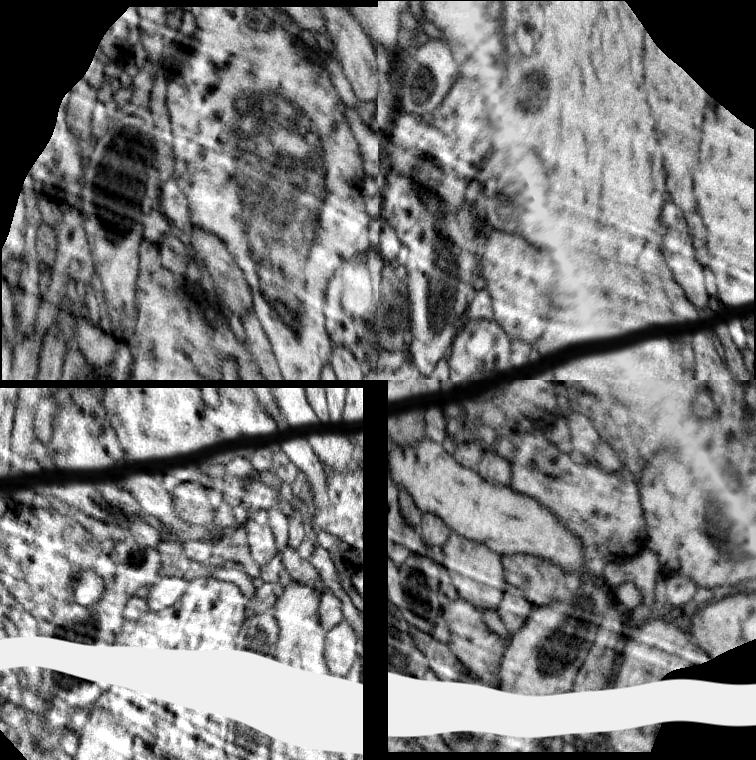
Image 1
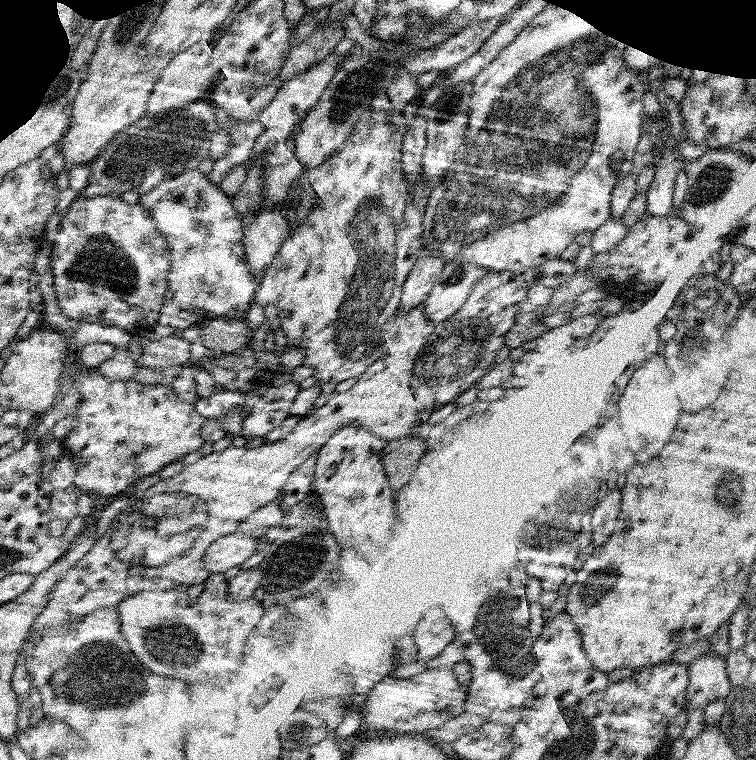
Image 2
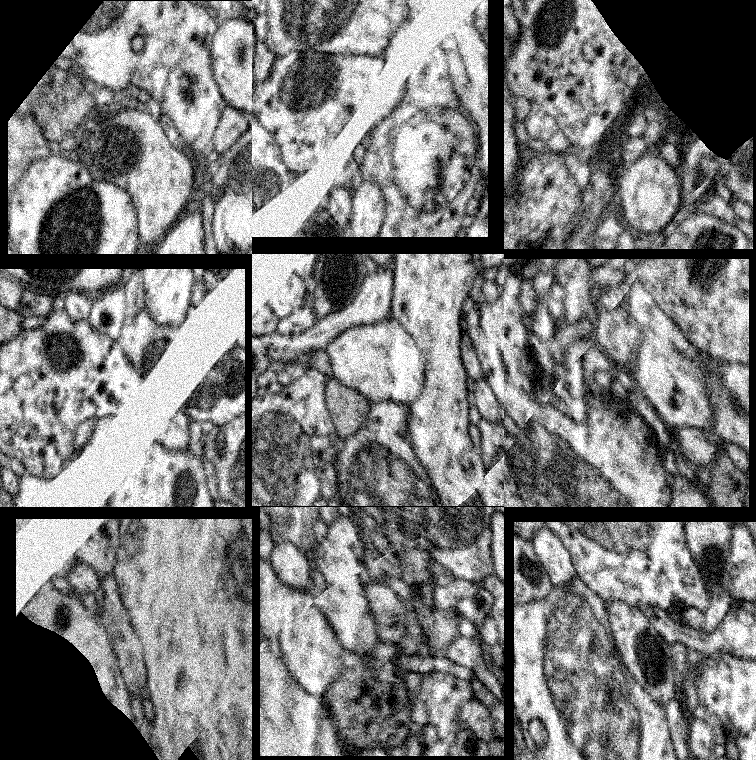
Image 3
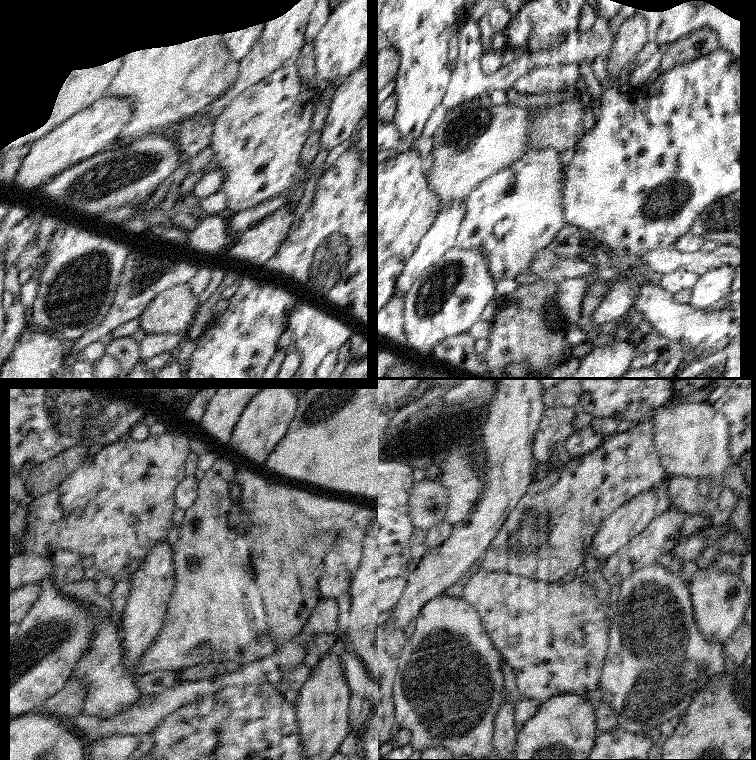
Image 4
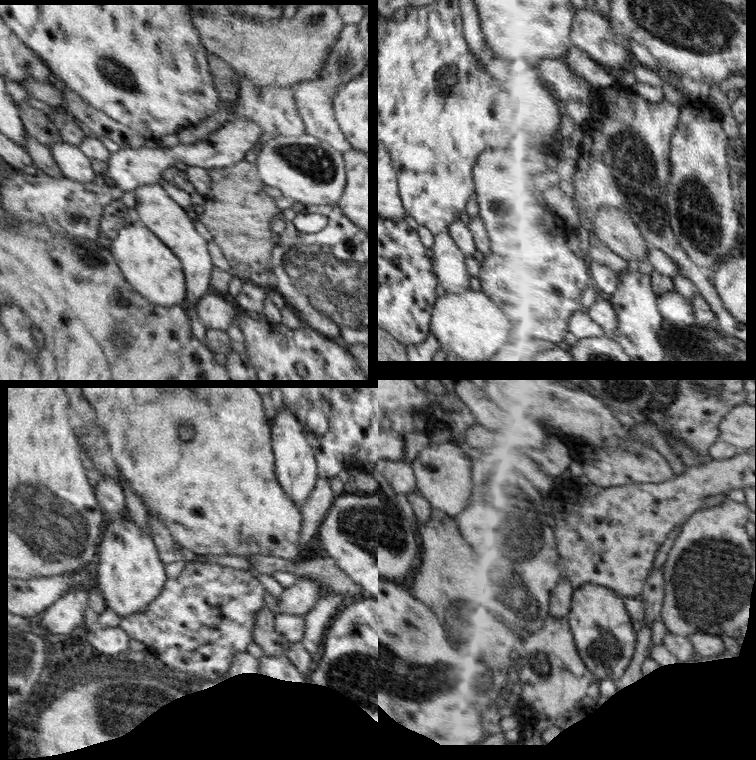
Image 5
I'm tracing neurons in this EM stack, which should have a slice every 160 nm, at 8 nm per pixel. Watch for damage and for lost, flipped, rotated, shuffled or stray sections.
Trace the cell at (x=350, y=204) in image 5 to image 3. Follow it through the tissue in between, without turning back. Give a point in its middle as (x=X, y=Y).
(x=420, y=164)

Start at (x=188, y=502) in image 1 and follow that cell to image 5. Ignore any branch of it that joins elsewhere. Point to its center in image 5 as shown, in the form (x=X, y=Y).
(x=612, y=229)

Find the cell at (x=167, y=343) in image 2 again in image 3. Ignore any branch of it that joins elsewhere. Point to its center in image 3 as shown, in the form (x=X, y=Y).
(x=577, y=304)

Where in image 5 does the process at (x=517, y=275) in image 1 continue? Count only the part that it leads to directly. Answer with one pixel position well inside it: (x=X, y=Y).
(x=171, y=222)

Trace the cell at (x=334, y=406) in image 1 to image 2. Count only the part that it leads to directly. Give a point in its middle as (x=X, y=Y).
(x=452, y=292)

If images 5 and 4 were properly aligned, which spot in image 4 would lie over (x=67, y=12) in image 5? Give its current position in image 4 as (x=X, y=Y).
(x=692, y=158)

